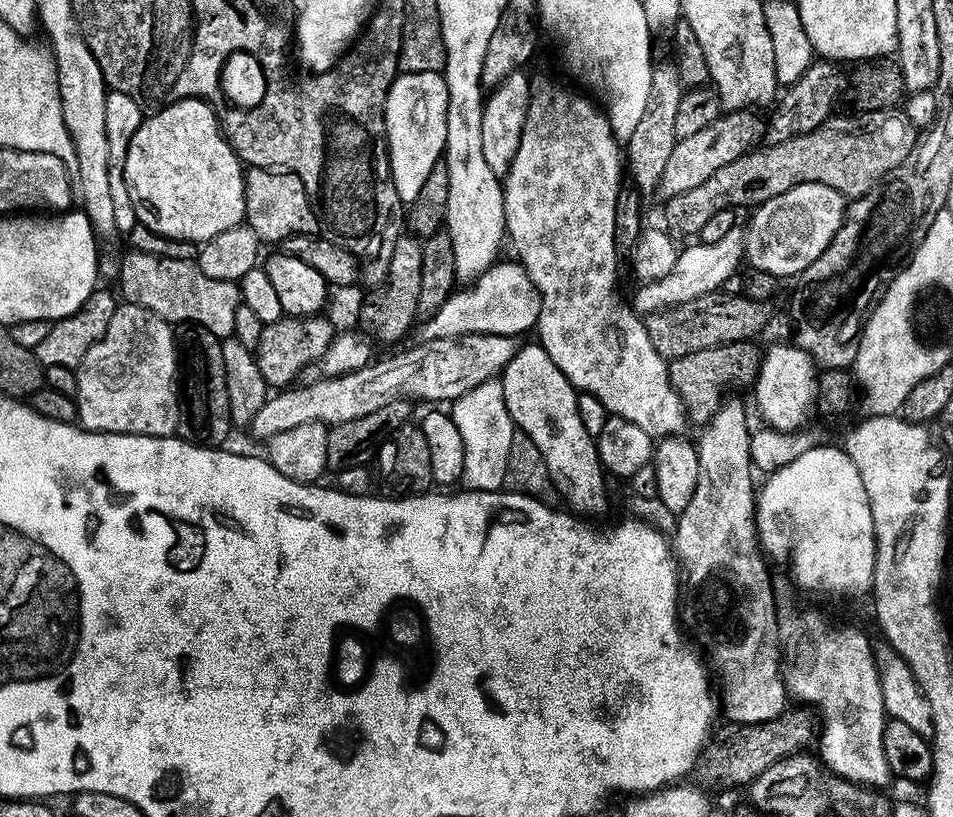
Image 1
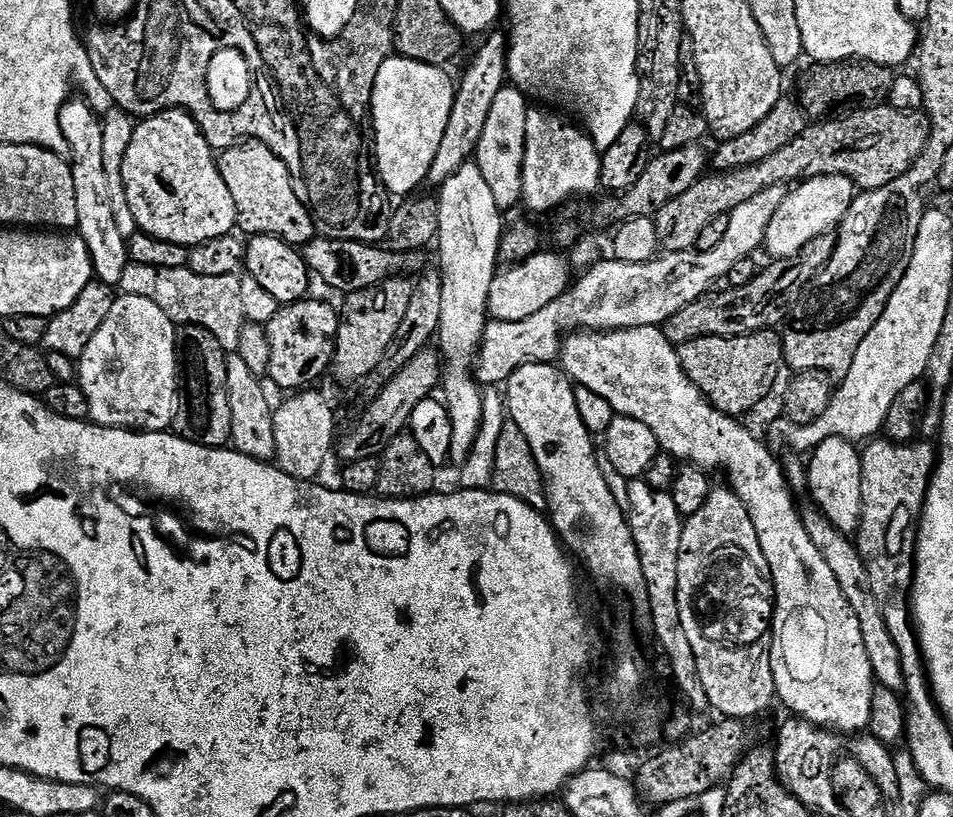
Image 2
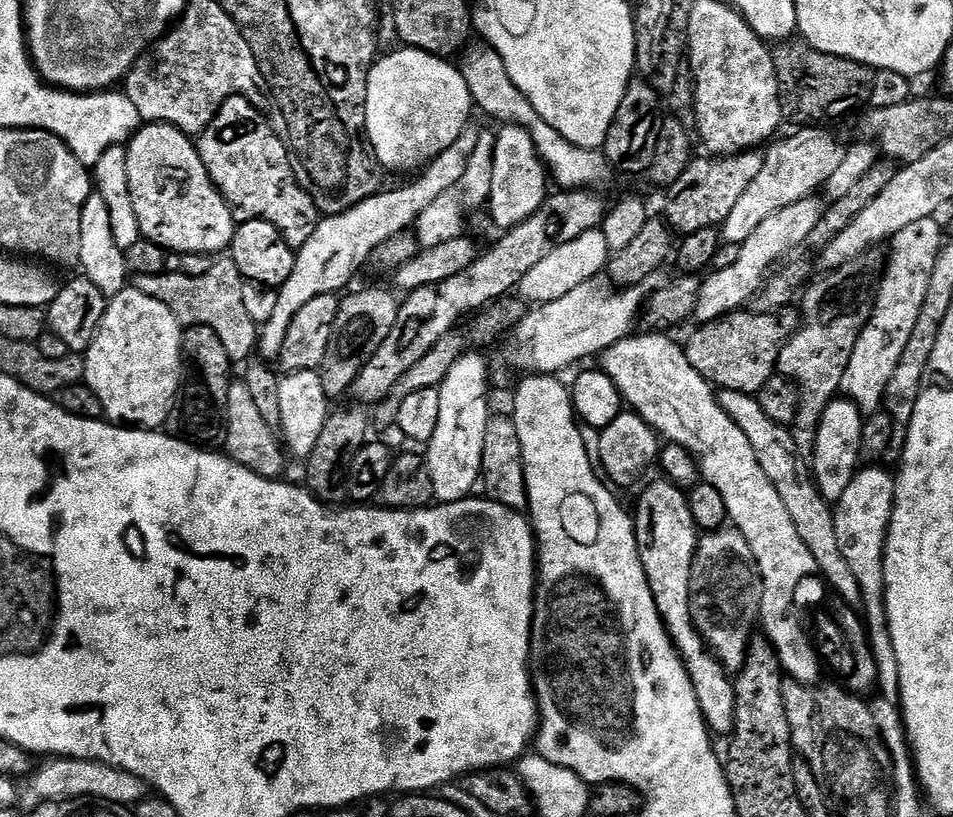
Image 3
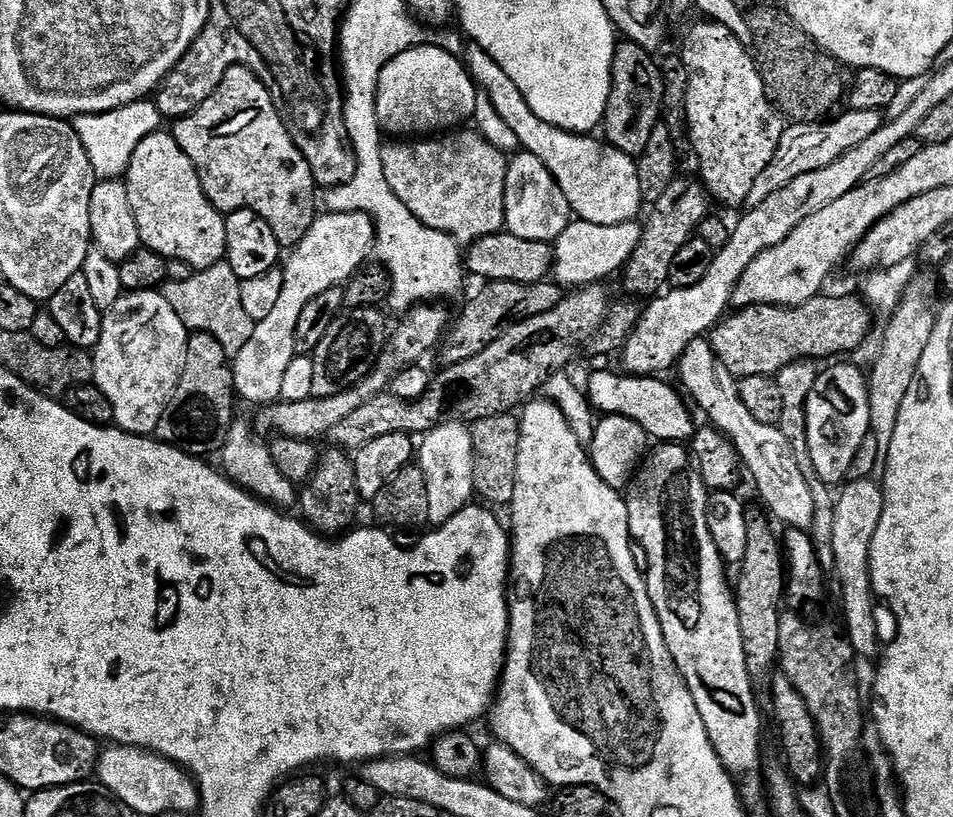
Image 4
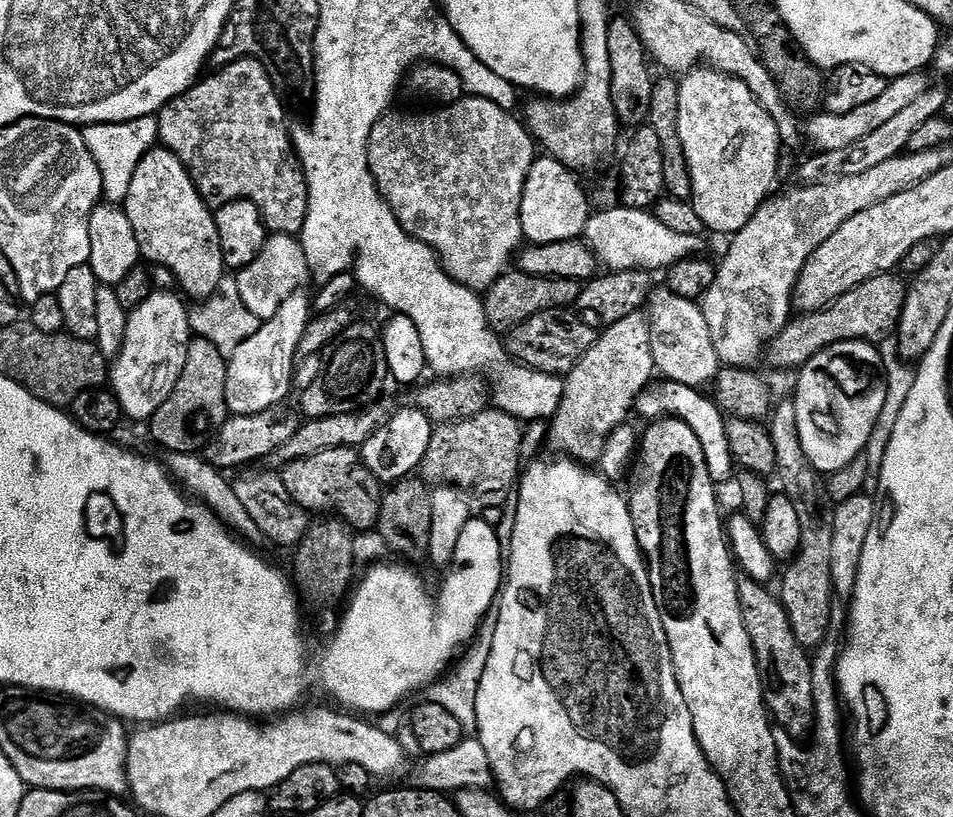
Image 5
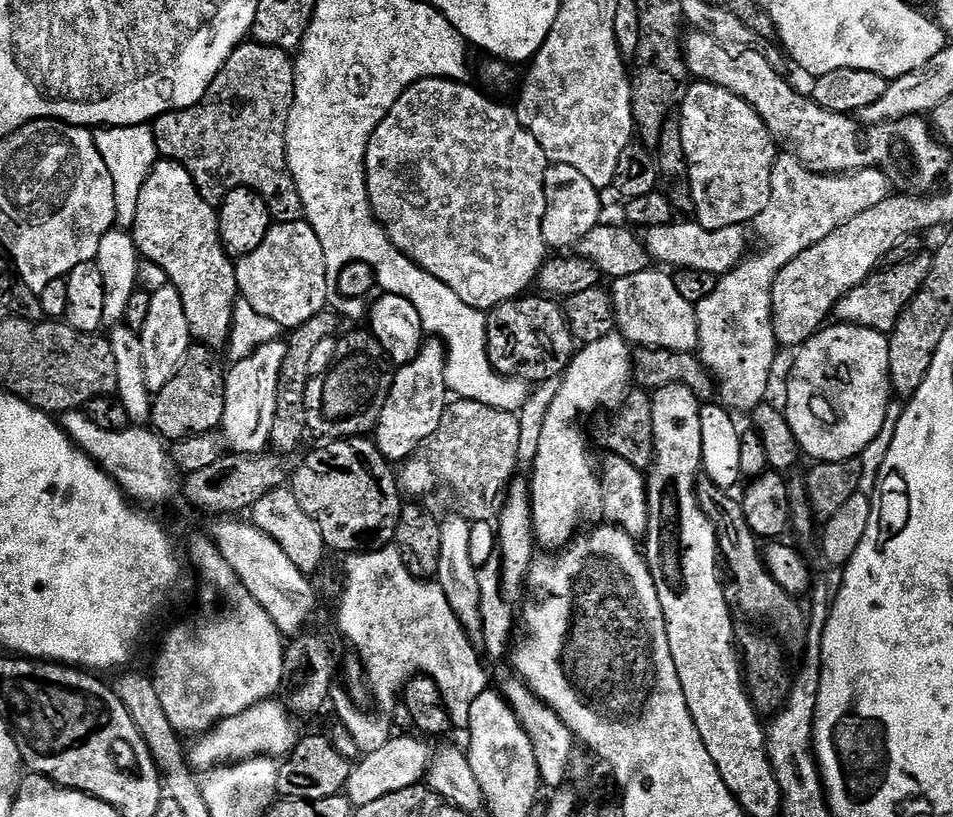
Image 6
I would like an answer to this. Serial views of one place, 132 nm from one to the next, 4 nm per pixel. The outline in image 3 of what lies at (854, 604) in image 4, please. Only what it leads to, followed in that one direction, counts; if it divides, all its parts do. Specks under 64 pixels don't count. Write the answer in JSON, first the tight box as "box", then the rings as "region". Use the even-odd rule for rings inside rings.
{"box":[834,466,900,706],"region":[[[864,466],[857,471],[856,476],[850,482],[850,486],[846,486],[846,490],[842,494],[842,498],[835,501],[834,511],[836,517],[834,518],[834,530],[838,530],[838,546],[842,550],[842,558],[846,558],[846,563],[850,565],[850,570],[854,570],[854,578],[858,578],[858,590],[860,591],[860,599],[862,601],[862,619],[868,625],[868,641],[874,650],[874,662],[878,662],[878,682],[876,683],[879,695],[884,695],[884,700],[892,706],[900,703],[900,679],[898,678],[898,658],[896,651],[892,645],[892,635],[888,629],[888,615],[886,614],[886,574],[884,573],[884,543],[888,540],[888,527],[892,521],[892,507],[894,506],[894,498],[896,497],[896,482],[893,473],[887,472],[884,466]]]}

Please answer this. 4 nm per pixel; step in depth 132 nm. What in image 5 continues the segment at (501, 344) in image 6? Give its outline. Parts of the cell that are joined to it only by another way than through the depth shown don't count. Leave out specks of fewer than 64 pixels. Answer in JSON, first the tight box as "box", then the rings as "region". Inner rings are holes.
{"box":[510,308,598,376],"region":[[[555,308],[554,310],[546,310],[542,314],[534,314],[534,318],[530,318],[526,322],[519,324],[517,328],[513,328],[510,333],[510,352],[519,363],[536,369],[537,372],[549,372],[555,376],[567,374],[571,372],[578,361],[587,354],[596,344],[598,339],[597,329],[592,329],[575,311],[566,308]]]}

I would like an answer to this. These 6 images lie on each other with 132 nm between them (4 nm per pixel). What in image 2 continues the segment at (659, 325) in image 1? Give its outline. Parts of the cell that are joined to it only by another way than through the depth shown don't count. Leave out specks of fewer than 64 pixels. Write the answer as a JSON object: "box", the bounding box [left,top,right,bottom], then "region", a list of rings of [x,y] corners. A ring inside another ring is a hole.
{"box":[662,234,836,346],"region":[[[829,234],[818,238],[808,248],[788,260],[773,259],[769,268],[761,267],[756,277],[741,288],[713,291],[703,300],[690,302],[674,318],[662,325],[666,338],[677,346],[694,342],[694,338],[707,336],[745,336],[751,332],[767,332],[783,325],[786,313],[796,303],[801,292],[830,262],[836,249],[836,236]],[[780,324],[780,325],[776,325]]]}

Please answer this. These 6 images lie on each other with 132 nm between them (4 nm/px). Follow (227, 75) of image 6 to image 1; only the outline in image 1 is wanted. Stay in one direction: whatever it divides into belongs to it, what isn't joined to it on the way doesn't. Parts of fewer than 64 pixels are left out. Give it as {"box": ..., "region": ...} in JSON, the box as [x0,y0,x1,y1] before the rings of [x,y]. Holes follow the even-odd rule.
{"box":[246,168,322,245],"region":[[[248,168],[246,186],[246,224],[265,245],[283,245],[295,236],[320,236],[322,221],[302,186],[302,178],[270,168]]]}

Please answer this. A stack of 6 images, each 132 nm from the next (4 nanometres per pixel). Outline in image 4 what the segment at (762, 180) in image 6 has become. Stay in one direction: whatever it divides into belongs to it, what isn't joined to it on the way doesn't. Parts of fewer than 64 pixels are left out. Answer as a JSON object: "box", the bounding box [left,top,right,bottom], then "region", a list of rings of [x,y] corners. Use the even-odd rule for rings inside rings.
{"box":[682,22,786,208],"region":[[[700,22],[688,32],[682,55],[688,71],[688,97],[686,98],[686,136],[692,139],[696,160],[700,163],[699,179],[713,201],[736,208],[748,204],[750,190],[758,182],[758,174],[770,166],[770,158],[780,145],[786,124],[775,104],[768,99],[760,68],[749,45],[741,42],[726,26],[717,22]]]}

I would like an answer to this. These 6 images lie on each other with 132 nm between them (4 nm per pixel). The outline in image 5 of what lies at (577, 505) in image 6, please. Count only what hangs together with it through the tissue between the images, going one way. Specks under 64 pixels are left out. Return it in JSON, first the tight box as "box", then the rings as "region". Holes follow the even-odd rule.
{"box":[550,311,656,466],"region":[[[643,311],[630,314],[630,318],[622,318],[603,330],[605,332],[599,333],[595,346],[567,373],[562,402],[550,421],[550,440],[551,443],[556,443],[556,448],[560,451],[557,453],[585,466],[595,465],[599,461],[607,439],[629,419],[628,415],[633,415],[636,400],[644,388],[653,382],[656,372],[652,353],[652,325]]]}

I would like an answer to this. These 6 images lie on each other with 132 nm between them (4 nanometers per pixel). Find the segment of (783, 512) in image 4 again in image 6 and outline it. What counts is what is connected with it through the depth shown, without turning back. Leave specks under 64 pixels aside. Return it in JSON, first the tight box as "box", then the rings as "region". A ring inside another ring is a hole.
{"box":[610,271,700,353],"region":[[[660,271],[639,272],[630,278],[611,281],[610,291],[616,307],[619,335],[636,348],[695,353],[700,342],[696,305],[686,302],[686,298],[678,294],[678,286],[674,286],[672,276],[667,271]]]}

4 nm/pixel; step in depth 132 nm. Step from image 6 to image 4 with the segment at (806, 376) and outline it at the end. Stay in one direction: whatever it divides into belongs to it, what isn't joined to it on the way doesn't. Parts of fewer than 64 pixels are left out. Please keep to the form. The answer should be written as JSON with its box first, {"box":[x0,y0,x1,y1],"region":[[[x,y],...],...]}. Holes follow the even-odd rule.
{"box":[806,362,870,486],"region":[[[844,362],[829,363],[827,365],[829,368],[825,372],[823,369],[817,375],[814,390],[810,390],[810,398],[806,402],[806,430],[808,431],[810,458],[814,462],[814,470],[818,470],[818,478],[829,486],[839,485],[847,477],[850,462],[854,462],[854,454],[858,454],[858,446],[862,446],[862,438],[870,435],[870,398],[865,369],[840,363]]]}

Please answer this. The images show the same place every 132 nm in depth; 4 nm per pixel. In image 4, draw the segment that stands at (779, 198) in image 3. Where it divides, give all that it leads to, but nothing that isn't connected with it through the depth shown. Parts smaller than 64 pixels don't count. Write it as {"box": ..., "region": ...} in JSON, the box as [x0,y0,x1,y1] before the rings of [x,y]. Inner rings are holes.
{"box":[748,110,885,204],"region":[[[844,110],[835,118],[829,118],[823,122],[793,123],[785,127],[778,150],[774,158],[770,158],[770,166],[766,166],[766,170],[758,174],[758,182],[754,182],[754,190],[750,190],[748,204],[766,202],[766,198],[770,198],[774,190],[782,190],[786,182],[794,182],[794,178],[798,178],[799,175],[810,174],[810,170],[820,170],[822,166],[828,166],[830,162],[842,158],[846,150],[854,150],[858,142],[866,142],[866,138],[874,134],[874,130],[882,127],[885,121],[885,117],[874,110]]]}

